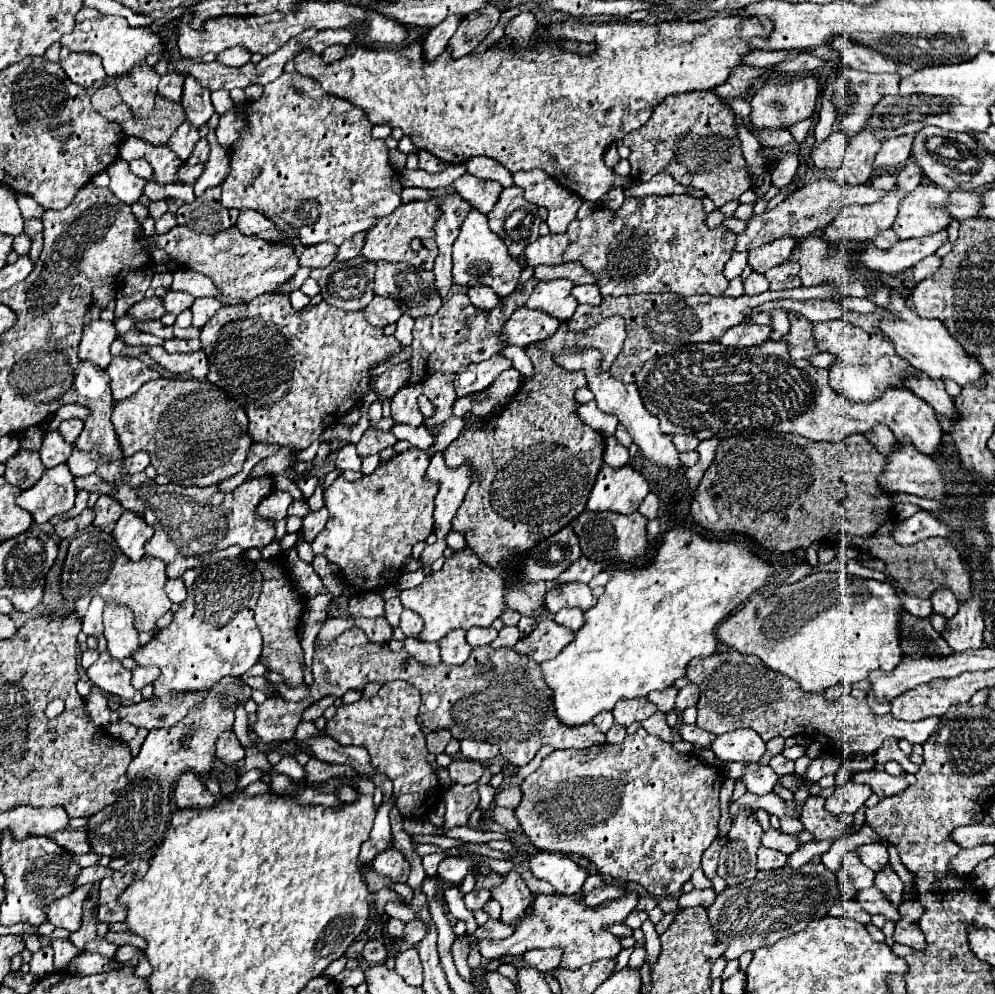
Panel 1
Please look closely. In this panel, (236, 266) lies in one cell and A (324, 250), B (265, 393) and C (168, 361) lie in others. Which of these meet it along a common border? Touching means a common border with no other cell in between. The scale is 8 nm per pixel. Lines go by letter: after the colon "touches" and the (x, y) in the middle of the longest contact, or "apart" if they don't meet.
A: touches (297, 260)
B: touches (262, 293)
C: apart

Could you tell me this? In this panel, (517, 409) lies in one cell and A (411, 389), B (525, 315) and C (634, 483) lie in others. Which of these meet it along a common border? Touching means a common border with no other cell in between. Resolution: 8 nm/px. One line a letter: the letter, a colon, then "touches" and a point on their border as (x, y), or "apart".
A: apart
B: touches (544, 339)
C: touches (593, 485)

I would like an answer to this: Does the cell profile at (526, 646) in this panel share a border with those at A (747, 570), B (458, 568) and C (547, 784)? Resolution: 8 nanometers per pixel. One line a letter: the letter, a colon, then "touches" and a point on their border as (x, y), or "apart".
A: touches (560, 650)
B: apart
C: apart

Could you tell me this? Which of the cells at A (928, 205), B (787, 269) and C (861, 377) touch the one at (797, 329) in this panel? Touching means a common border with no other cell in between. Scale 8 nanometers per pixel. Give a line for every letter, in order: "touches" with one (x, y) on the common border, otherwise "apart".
A: apart
B: apart
C: touches (813, 338)

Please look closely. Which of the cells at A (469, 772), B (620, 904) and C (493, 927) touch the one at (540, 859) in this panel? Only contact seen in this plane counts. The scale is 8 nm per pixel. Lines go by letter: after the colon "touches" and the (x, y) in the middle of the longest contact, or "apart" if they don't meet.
A: apart
B: touches (576, 892)
C: apart

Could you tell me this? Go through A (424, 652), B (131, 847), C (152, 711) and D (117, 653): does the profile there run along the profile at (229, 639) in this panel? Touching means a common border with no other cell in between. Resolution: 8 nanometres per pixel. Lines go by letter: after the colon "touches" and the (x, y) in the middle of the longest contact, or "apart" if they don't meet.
A: apart
B: touches (219, 680)
C: touches (177, 692)
D: touches (136, 651)

